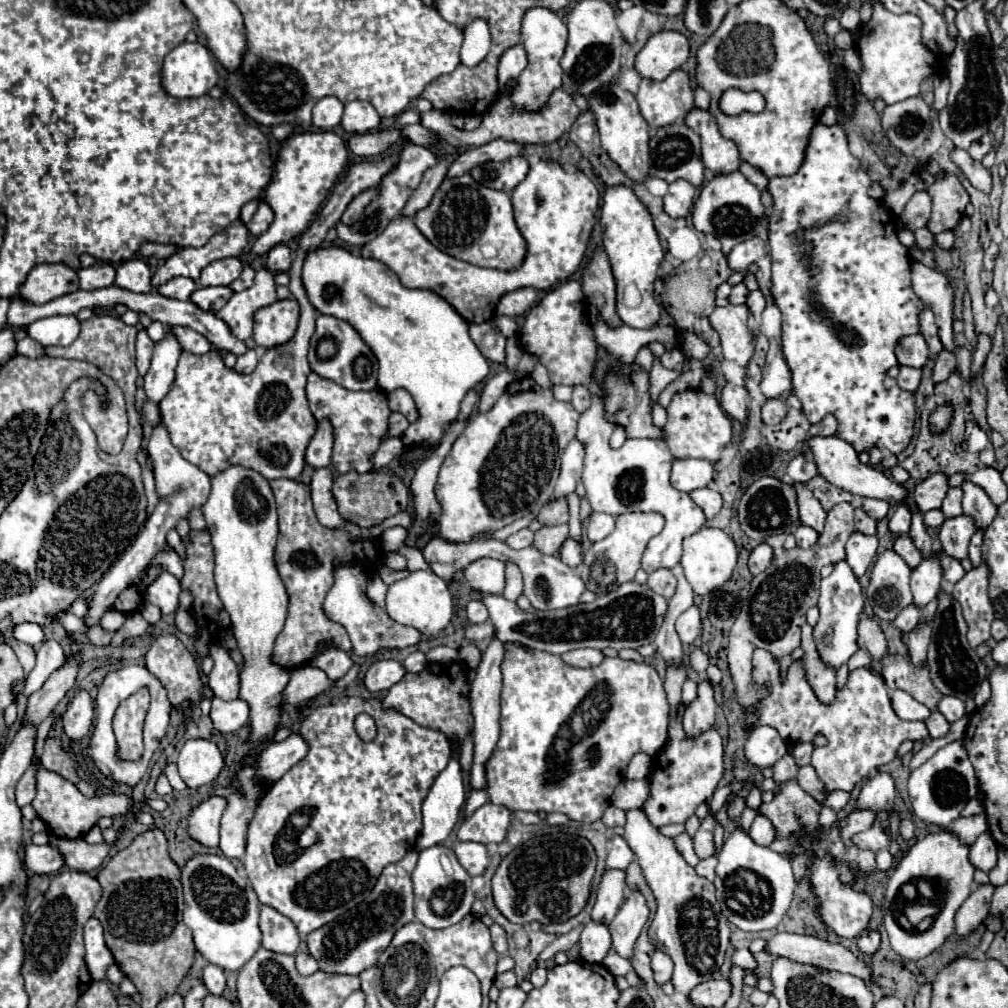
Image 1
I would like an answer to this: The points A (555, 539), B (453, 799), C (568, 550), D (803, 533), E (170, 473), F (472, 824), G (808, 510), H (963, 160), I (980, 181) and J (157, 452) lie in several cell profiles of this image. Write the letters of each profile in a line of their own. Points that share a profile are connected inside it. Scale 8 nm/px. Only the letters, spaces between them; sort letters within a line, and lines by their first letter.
A
B
C
D
E J
F
G
H I

